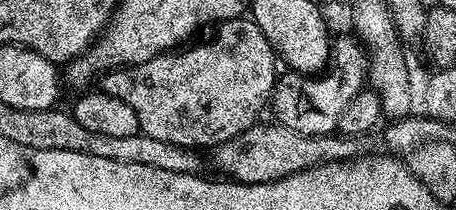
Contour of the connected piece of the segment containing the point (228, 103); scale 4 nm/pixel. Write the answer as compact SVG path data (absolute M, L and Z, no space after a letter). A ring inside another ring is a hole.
M250 17L227 19L217 31L218 36L203 47L187 46L182 49L187 51L179 50L177 53L158 55L143 63L107 70L101 76L101 90L107 91L112 97L120 97L124 105L132 105L139 132L155 142L168 143L176 148L212 149L227 139L234 139L241 131L246 131L259 122L258 114L265 103L267 106L274 85L278 82L280 59Z

